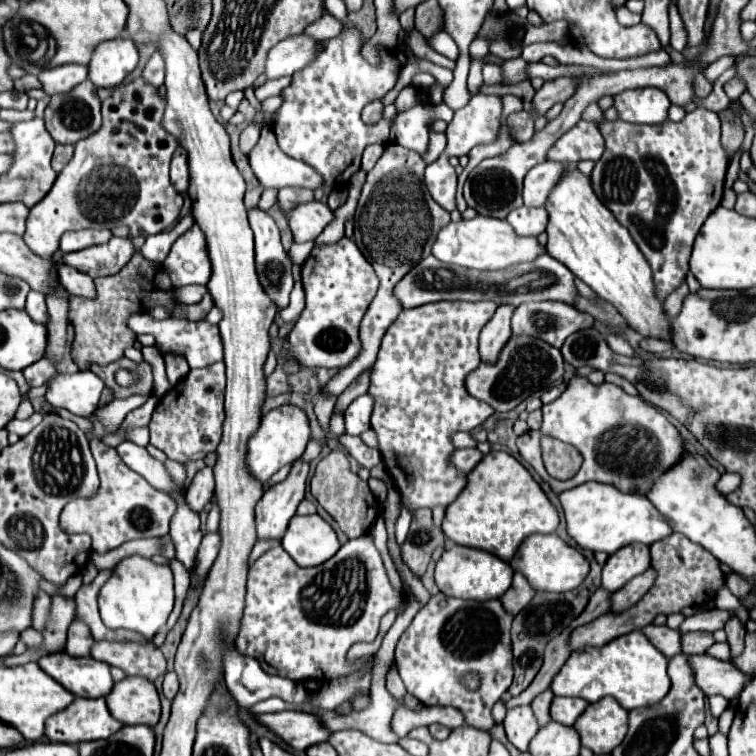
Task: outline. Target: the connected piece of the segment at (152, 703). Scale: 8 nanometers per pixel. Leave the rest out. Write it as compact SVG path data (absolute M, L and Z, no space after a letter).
M126 677L118 681L106 697L112 717L122 725L154 727L160 719L160 699L152 681L140 677Z

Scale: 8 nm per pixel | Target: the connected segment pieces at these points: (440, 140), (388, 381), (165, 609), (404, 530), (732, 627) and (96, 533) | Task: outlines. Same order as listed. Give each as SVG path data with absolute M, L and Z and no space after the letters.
M430 132L429 146L427 151L422 155L423 160L427 165L433 163L444 151L446 147L445 133Z
M438 301L420 305L402 311L382 339L378 359L370 371L368 387L368 393L376 401L372 413L372 429L378 437L378 451L382 455L384 467L400 493L402 505L410 513L420 507L448 507L468 483L468 473L452 463L452 453L456 451L456 447L452 445L452 435L458 431L472 431L480 427L494 413L488 403L468 395L464 379L480 363L478 335L482 327L492 319L496 307L498 305L492 301Z
M132 555L114 567L114 575L100 589L100 615L110 629L128 629L152 639L164 625L174 607L174 581L170 565L156 565L146 557Z
M402 507L402 513L396 521L396 541L398 541L398 545L404 545L404 539L408 535L408 527L410 527L410 519L412 519L412 515Z
M732 615L732 617L728 619L724 631L726 631L726 635L728 635L728 645L730 645L730 649L732 649L732 657L740 655L740 651L742 651L742 647L744 647L744 635L746 635L746 629L744 629L742 621L740 621L736 615Z
M92 439L90 441L90 449L92 455L96 459L98 465L98 475L100 475L100 487L92 497L86 499L72 499L60 513L60 527L68 534L88 533L92 537L92 549L100 555L120 547L126 541L132 539L144 539L144 537L164 537L170 531L170 521L176 513L176 501L170 493L154 489L142 475L138 475L136 471L128 469L124 465L124 461L118 457L114 447L106 447L100 439Z

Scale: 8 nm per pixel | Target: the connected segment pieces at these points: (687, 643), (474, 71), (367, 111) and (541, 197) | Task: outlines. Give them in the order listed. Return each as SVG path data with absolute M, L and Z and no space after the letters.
M686 633L682 635L682 651L686 655L704 655L708 647L712 647L712 633Z
M472 59L472 65L470 65L470 75L468 75L468 91L470 95L474 93L480 93L480 87L484 85L484 79L482 79L482 59Z
M374 99L362 109L362 121L370 123L370 119L382 119L382 113L384 113L384 103L380 99Z
M544 161L536 167L532 167L524 177L524 205L526 207L542 207L550 189L558 183L560 173L568 167L568 163L556 163L556 161Z

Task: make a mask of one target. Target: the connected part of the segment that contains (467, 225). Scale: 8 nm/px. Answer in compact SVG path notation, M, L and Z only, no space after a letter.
M476 215L474 219L462 219L458 223L448 223L440 229L436 241L432 243L432 255L436 259L478 271L506 269L516 263L532 261L540 253L544 253L544 249L538 245L536 237L518 237L506 221L482 215Z

